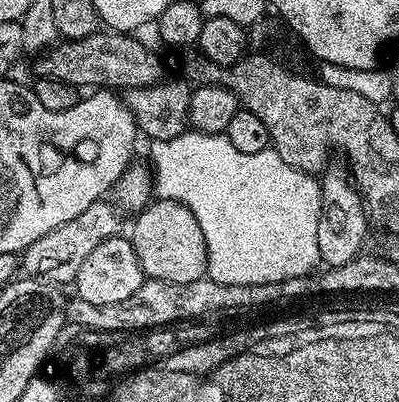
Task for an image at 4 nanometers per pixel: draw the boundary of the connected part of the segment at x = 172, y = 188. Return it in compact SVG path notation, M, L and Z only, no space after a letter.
M187 129L180 137L172 137L172 141L153 141L150 146L149 166L152 168L152 187L157 198L171 199L182 203L200 221L200 233L204 233L206 242L206 275L224 285L264 285L265 283L283 283L301 275L310 275L314 266L320 263L320 245L316 245L316 225L322 219L322 188L313 174L288 165L278 156L278 152L267 149L260 153L240 153L226 134L203 135L200 131Z

